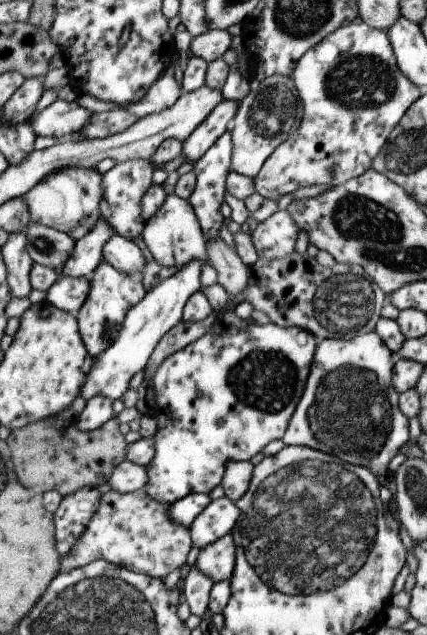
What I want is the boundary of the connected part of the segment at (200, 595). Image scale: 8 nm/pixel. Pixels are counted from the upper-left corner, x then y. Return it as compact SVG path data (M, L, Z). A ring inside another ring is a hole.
M189 566L184 580L182 580L182 594L190 614L199 618L207 617L207 605L209 602L209 591L212 589L212 582L206 574L196 570L195 566Z

